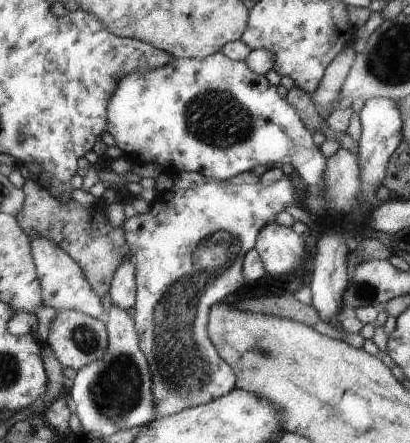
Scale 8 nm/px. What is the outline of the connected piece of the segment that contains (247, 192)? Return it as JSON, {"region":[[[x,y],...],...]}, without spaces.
{"region":[[[283,175],[280,180],[273,183],[267,188],[260,188],[258,184],[241,184],[241,183],[224,183],[216,181],[216,183],[209,183],[195,189],[170,189],[160,194],[154,195],[151,200],[149,211],[144,214],[138,214],[132,218],[127,218],[122,224],[125,230],[128,244],[132,251],[133,259],[137,263],[136,282],[138,285],[138,292],[136,295],[136,306],[134,307],[134,320],[140,339],[140,346],[143,353],[147,356],[151,373],[153,374],[153,395],[154,402],[157,407],[156,419],[160,420],[162,417],[170,416],[171,414],[178,414],[194,407],[208,404],[220,397],[227,396],[235,388],[237,388],[237,376],[232,365],[221,357],[220,350],[213,343],[212,338],[208,332],[208,323],[210,320],[210,313],[213,305],[224,300],[229,300],[233,293],[237,293],[243,285],[249,281],[244,274],[244,259],[247,253],[256,247],[260,231],[268,224],[275,221],[277,213],[283,211],[287,205],[295,205],[293,201],[297,199],[295,189],[289,181],[289,177]]]}

